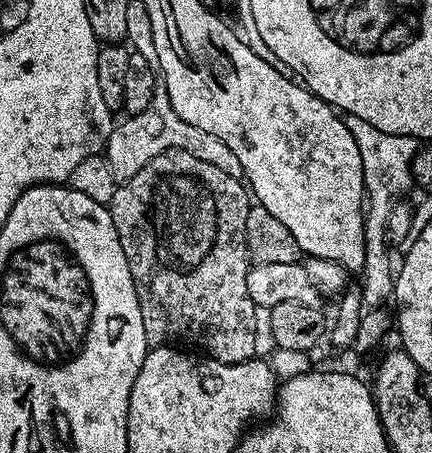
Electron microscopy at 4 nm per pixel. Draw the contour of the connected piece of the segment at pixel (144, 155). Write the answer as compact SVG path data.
M159 89L155 97L151 97L151 105L147 105L143 113L130 115L122 120L109 134L103 152L104 159L118 184L126 183L131 177L135 177L135 173L139 173L139 169L143 169L147 161L159 157L159 153L164 151L186 151L199 157L199 161L207 161L207 165L215 165L215 169L223 169L223 173L231 177L242 178L239 157L235 157L235 153L231 153L231 149L227 149L227 145L219 141L219 137L203 133L203 129L187 125L187 121L180 119L175 109L171 109L171 101L163 89Z

